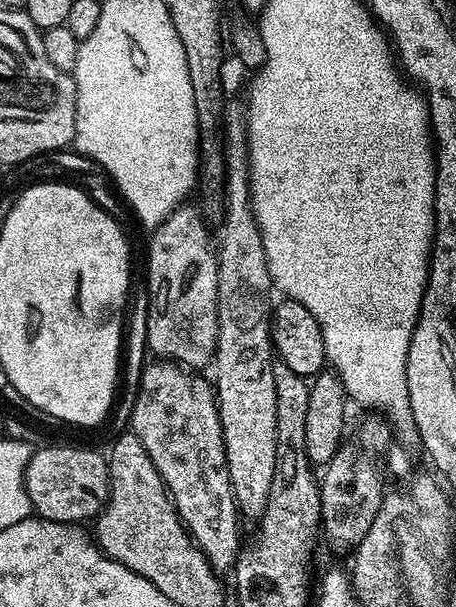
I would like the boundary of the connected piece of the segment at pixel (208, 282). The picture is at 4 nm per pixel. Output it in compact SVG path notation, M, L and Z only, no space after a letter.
M187 206L176 208L162 224L152 229L150 236L153 237L149 240L149 313L145 316L145 340L149 343L150 350L154 352L152 354L154 357L170 361L186 370L205 368L208 364L210 367L217 354L217 254L214 241L212 239L209 241L209 228L205 225L206 217L198 212Z

